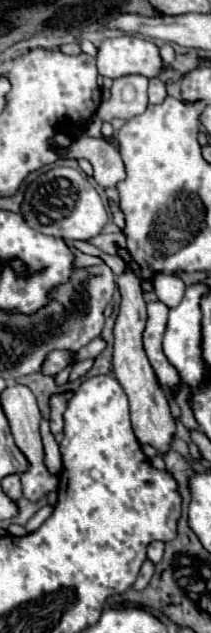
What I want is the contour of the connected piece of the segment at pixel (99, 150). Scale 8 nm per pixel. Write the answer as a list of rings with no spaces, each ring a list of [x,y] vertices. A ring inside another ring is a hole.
[[[86,135],[74,137],[72,147],[64,151],[64,157],[66,159],[88,159],[94,167],[96,183],[102,185],[104,189],[114,187],[118,181],[126,177],[124,163],[122,163],[118,149],[104,139],[86,137]]]

